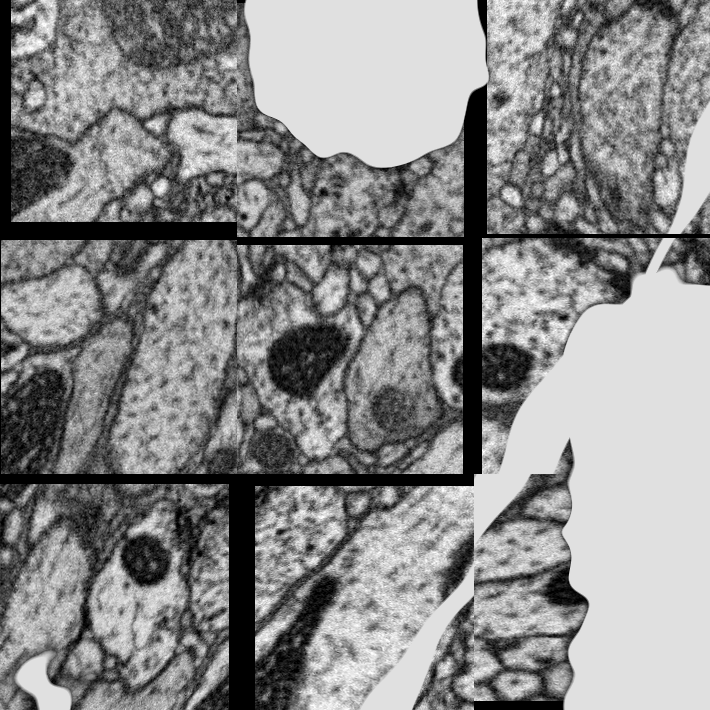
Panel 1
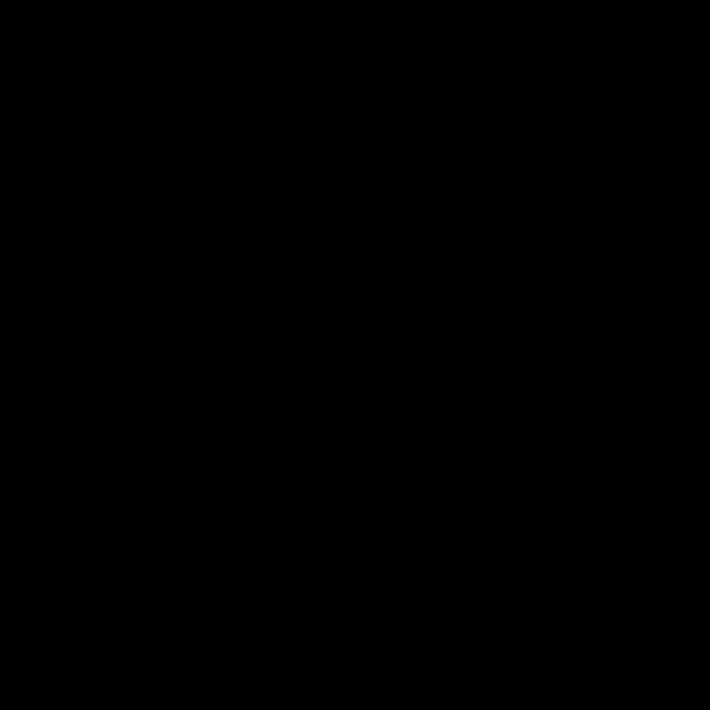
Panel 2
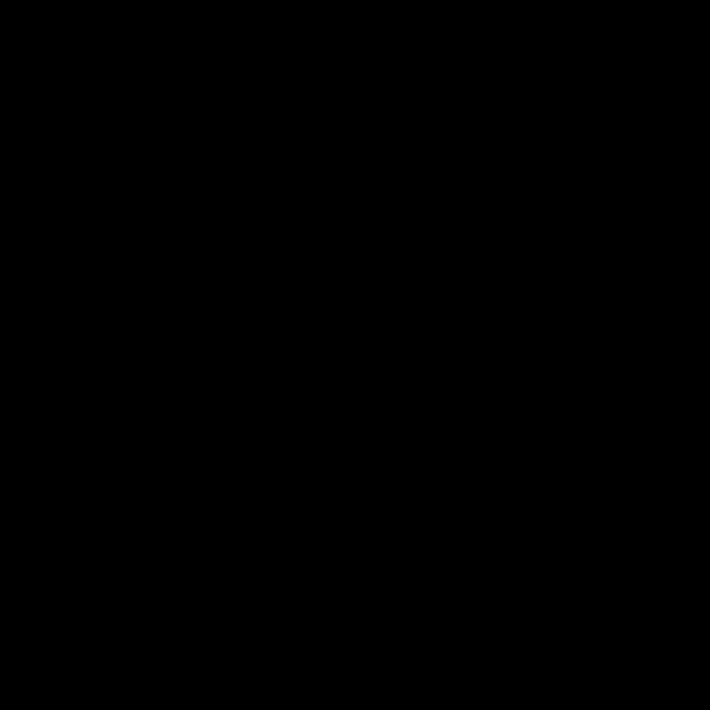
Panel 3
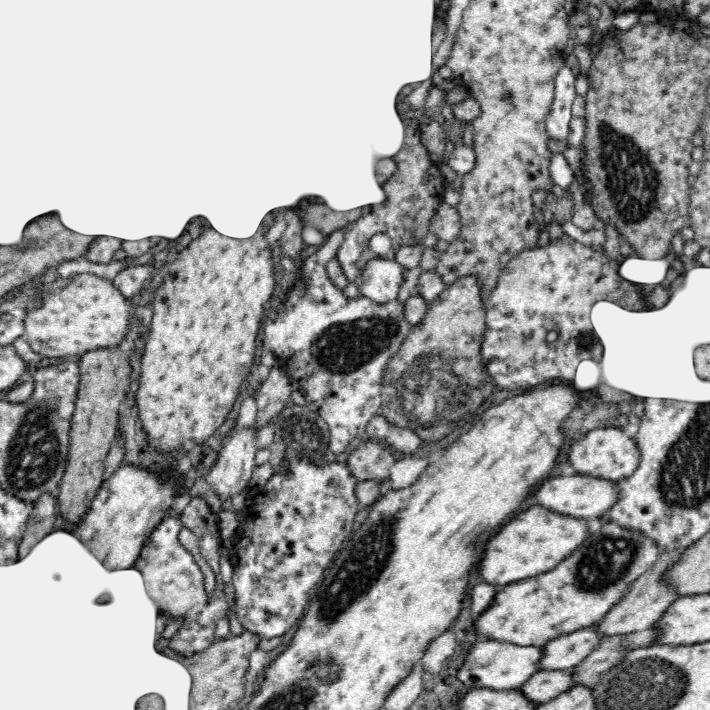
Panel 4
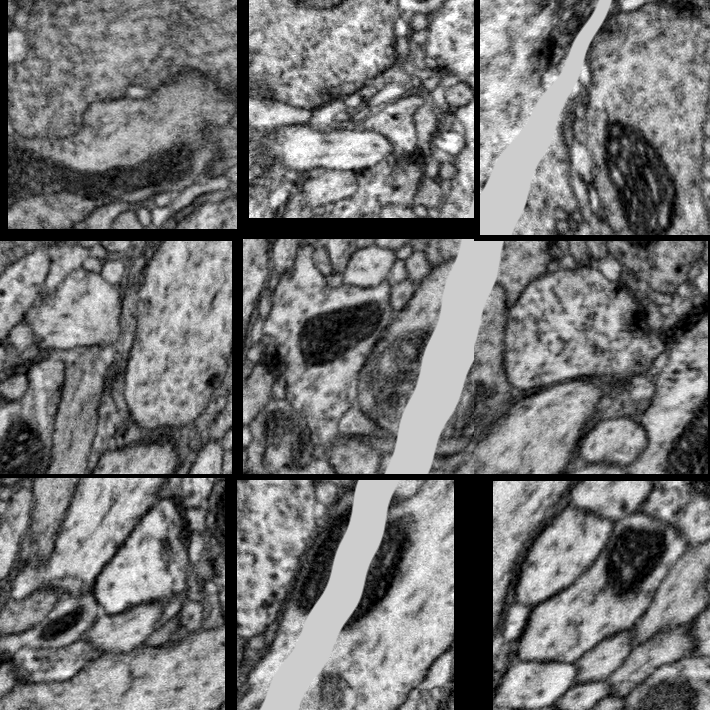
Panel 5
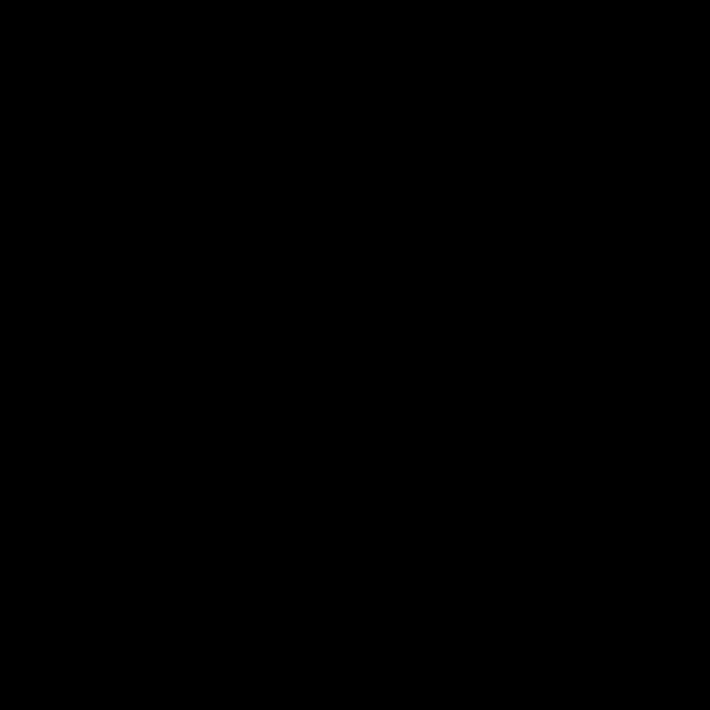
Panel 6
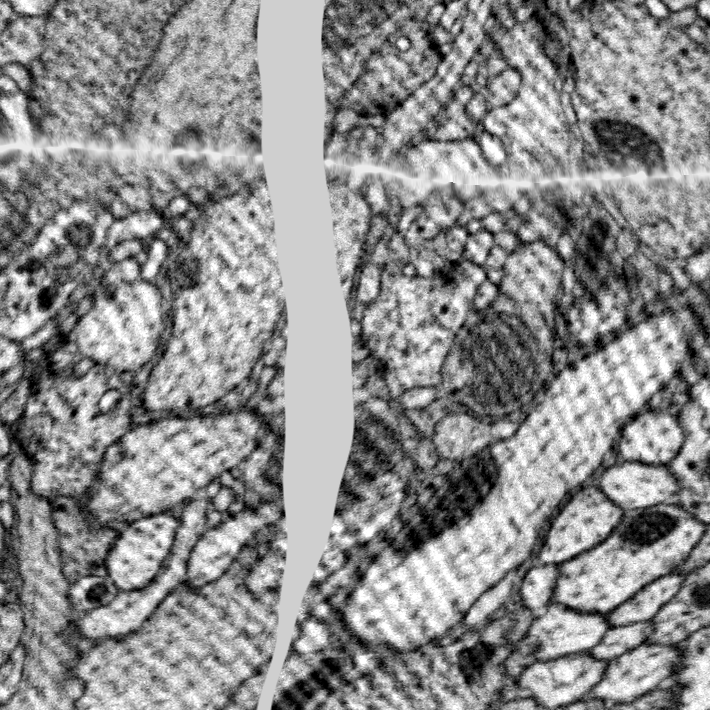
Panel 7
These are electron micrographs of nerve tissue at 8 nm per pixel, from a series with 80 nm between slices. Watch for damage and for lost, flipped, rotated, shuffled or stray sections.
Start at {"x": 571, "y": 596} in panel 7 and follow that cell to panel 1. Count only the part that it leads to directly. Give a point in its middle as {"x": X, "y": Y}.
{"x": 550, "y": 604}

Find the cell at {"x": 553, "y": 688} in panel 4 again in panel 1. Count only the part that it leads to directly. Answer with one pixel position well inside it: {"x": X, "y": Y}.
{"x": 511, "y": 686}

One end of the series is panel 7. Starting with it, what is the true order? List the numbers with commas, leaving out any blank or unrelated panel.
7, 5, 4, 1

